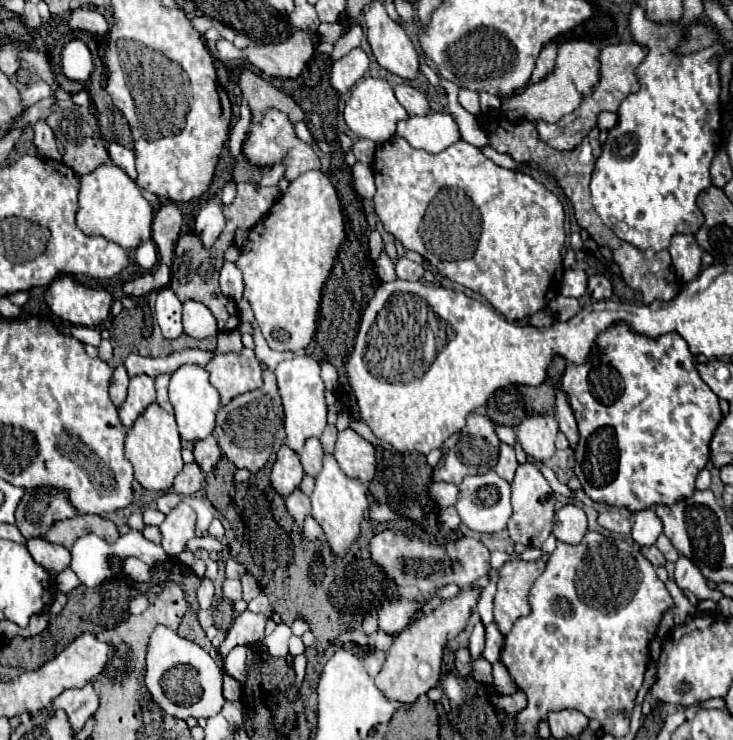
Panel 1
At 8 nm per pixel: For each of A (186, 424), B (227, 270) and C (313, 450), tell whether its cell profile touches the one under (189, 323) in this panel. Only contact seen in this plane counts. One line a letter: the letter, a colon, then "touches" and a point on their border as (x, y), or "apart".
A: apart
B: apart
C: apart

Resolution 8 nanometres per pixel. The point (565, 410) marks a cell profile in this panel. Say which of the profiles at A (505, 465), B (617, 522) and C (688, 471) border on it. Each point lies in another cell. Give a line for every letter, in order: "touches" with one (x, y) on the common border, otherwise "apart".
A: apart
B: apart
C: touches (578, 435)

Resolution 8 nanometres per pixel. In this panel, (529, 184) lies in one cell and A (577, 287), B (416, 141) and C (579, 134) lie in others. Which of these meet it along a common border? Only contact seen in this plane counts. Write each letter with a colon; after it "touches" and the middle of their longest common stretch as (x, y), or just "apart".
A: touches (561, 279)
B: touches (425, 150)
C: apart

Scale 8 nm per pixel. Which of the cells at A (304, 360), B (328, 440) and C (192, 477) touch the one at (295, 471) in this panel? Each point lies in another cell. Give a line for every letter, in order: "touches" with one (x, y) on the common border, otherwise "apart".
A: touches (290, 447)
B: apart
C: apart

